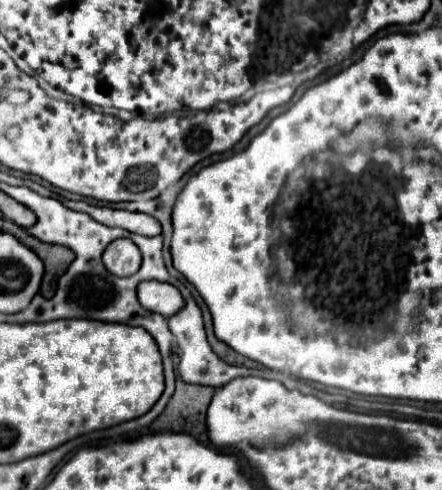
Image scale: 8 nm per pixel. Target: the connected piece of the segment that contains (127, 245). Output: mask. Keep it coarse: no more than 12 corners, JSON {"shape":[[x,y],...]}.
{"shape":[[129,238],[105,248],[103,264],[111,274],[131,276],[141,252]]}

